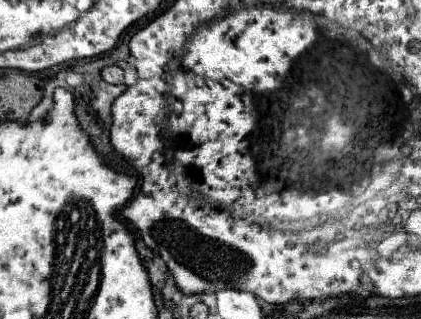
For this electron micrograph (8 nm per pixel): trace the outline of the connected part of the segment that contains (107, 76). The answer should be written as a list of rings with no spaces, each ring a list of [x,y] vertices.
[[[107,66],[107,68],[103,68],[101,76],[109,84],[123,84],[123,70],[119,66]]]

